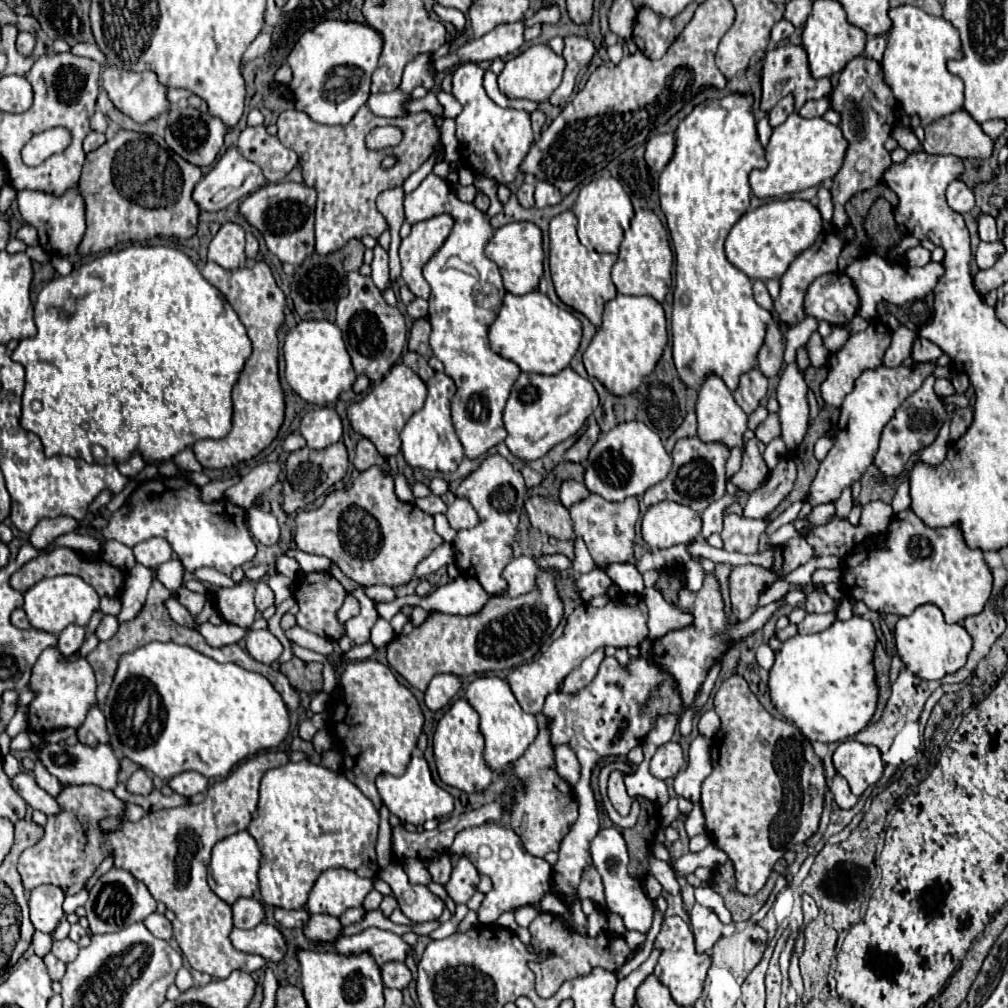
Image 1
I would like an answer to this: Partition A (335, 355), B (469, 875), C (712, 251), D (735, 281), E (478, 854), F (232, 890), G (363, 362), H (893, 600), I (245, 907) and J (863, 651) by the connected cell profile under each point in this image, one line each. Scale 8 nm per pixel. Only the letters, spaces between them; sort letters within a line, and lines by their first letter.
A
B
C D
E
F
G
H
I
J

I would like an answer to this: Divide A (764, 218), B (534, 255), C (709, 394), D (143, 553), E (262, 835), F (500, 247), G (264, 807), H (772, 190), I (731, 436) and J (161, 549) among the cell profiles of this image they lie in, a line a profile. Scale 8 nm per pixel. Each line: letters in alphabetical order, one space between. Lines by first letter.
A
B F
C I
D J
E G
H

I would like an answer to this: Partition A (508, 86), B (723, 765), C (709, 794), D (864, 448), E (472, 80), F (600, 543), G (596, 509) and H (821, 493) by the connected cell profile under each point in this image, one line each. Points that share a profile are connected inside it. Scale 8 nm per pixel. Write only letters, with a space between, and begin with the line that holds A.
A
B C
D H
E
F G

